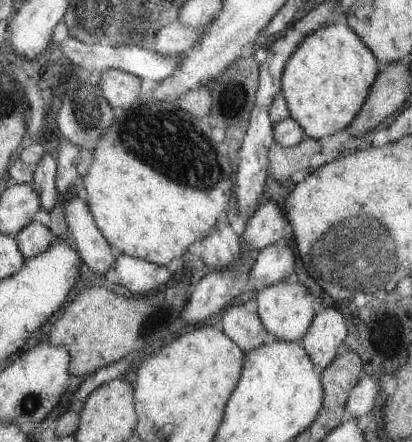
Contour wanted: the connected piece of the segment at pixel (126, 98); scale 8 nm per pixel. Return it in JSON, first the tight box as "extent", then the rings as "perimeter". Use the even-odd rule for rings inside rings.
{"extent":[99,69,140,108],"perimeter":[[[107,69],[99,76],[99,88],[111,108],[129,106],[139,94],[140,80],[124,70]]]}

